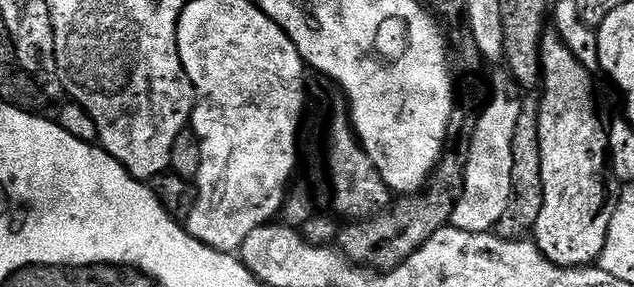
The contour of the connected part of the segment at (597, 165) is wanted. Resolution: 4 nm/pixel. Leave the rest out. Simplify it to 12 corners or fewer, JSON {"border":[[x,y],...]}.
{"border":[[541,34],[542,199],[531,237],[589,267],[609,230],[594,74]]}

